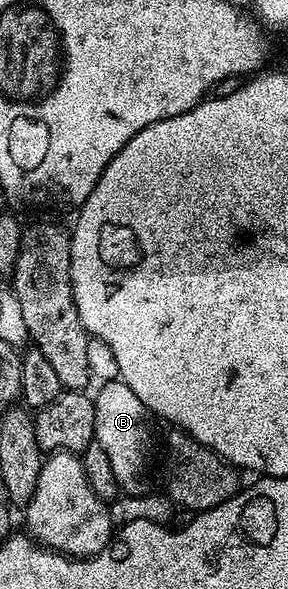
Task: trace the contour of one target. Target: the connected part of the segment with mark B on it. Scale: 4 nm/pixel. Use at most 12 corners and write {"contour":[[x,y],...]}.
{"contour":[[126,382],[94,393],[95,444],[127,496],[147,494],[148,408]]}

